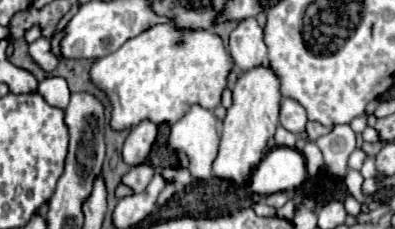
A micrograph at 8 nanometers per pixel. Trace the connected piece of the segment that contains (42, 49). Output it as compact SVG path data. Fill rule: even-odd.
M38 37L34 43L30 43L30 47L28 47L28 53L30 53L30 57L50 75L54 69L56 69L56 65L58 65L58 59L52 55L51 51L51 37Z

